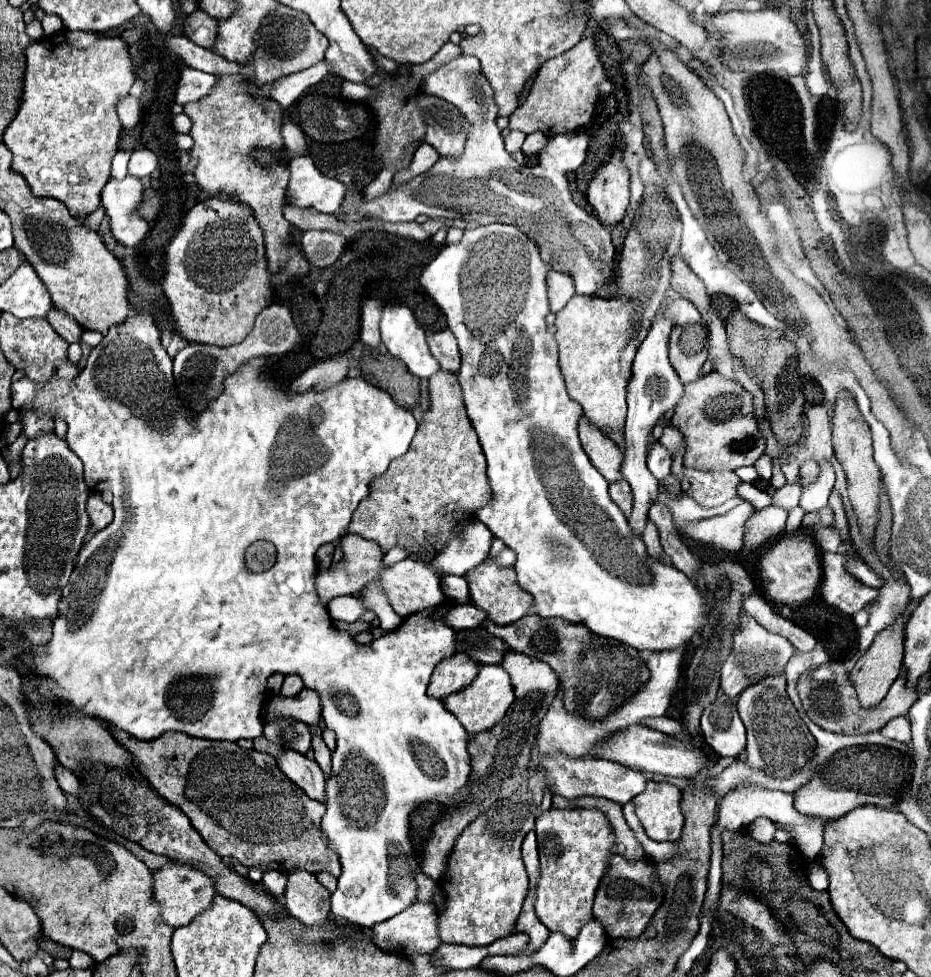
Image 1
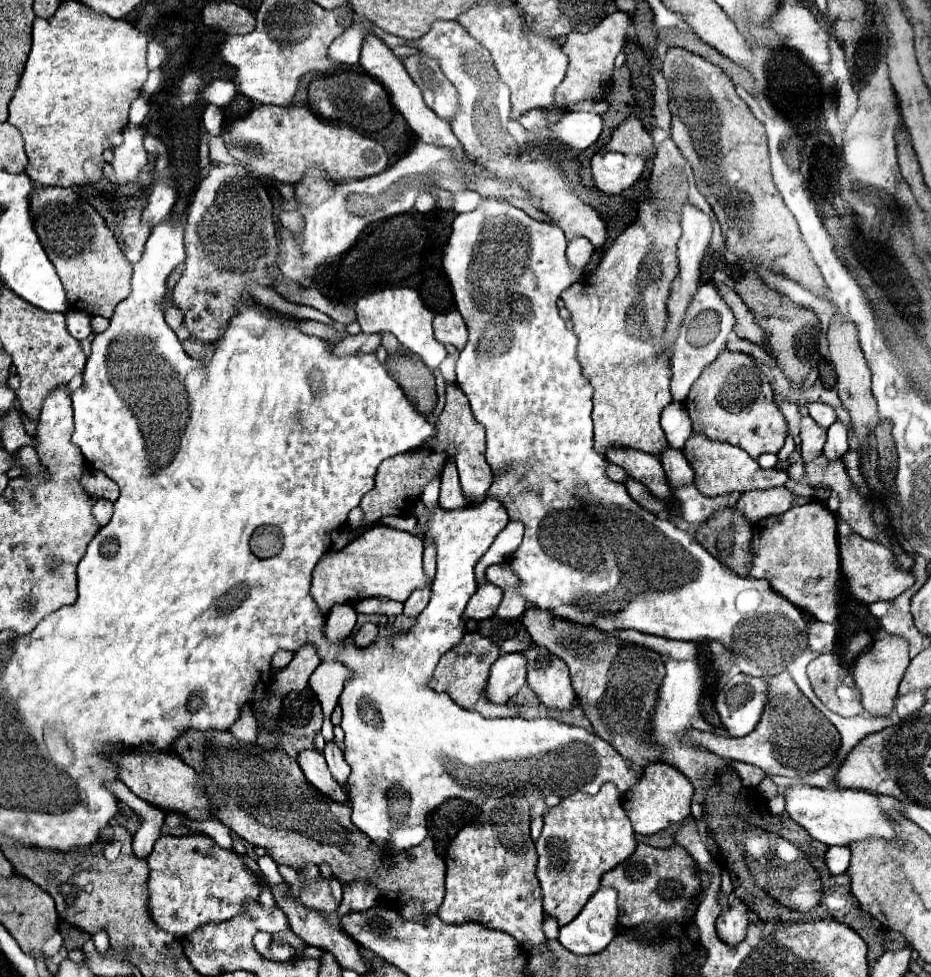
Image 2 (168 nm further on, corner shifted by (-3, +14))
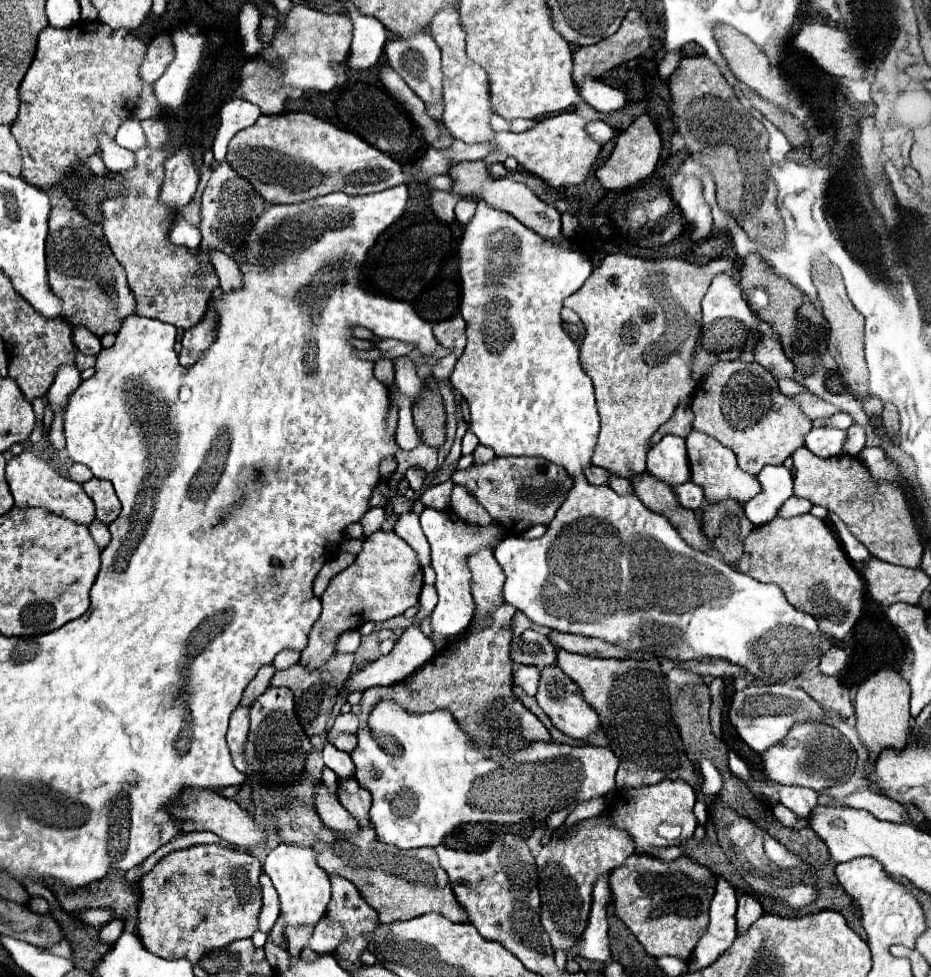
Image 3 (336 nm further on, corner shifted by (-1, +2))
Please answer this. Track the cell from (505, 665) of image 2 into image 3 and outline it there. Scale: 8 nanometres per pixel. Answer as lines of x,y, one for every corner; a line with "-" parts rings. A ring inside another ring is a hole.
516,666
512,672
512,684
520,686
528,696
536,694
538,678
540,678
540,668
534,666

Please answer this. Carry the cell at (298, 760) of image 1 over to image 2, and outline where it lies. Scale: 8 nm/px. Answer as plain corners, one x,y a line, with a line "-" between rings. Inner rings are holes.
302,750
300,756
298,756
298,764
300,764
306,780
316,790
326,794
334,802
340,802
340,804
348,802
346,790
332,778
332,774
328,770
328,764
318,750

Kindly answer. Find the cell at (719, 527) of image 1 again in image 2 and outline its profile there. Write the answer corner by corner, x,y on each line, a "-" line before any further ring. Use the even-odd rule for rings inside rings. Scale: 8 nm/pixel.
768,488
768,490
750,490
744,492
736,508
750,520
758,522
762,518
782,514
792,508
794,494
788,488

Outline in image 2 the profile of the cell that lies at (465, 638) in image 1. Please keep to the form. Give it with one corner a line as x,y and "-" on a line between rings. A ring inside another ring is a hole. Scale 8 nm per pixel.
488,618
478,624
478,632
486,638
492,638
502,652
524,652
534,646
528,630
524,628
522,620
502,620
502,618

